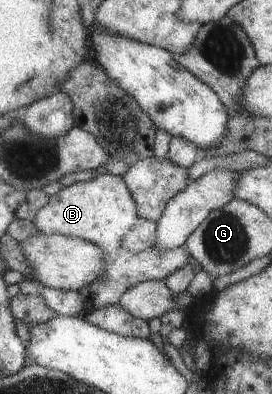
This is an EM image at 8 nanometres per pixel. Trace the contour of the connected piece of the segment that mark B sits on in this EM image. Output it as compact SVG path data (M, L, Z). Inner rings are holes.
M104 174L88 181L76 182L67 188L62 187L60 192L50 196L49 204L39 211L34 224L38 232L49 235L58 233L86 239L96 243L102 250L108 252L109 250L116 250L122 247L123 239L126 238L135 223L138 222L138 218L140 216L137 203L129 187L126 186L123 176Z

